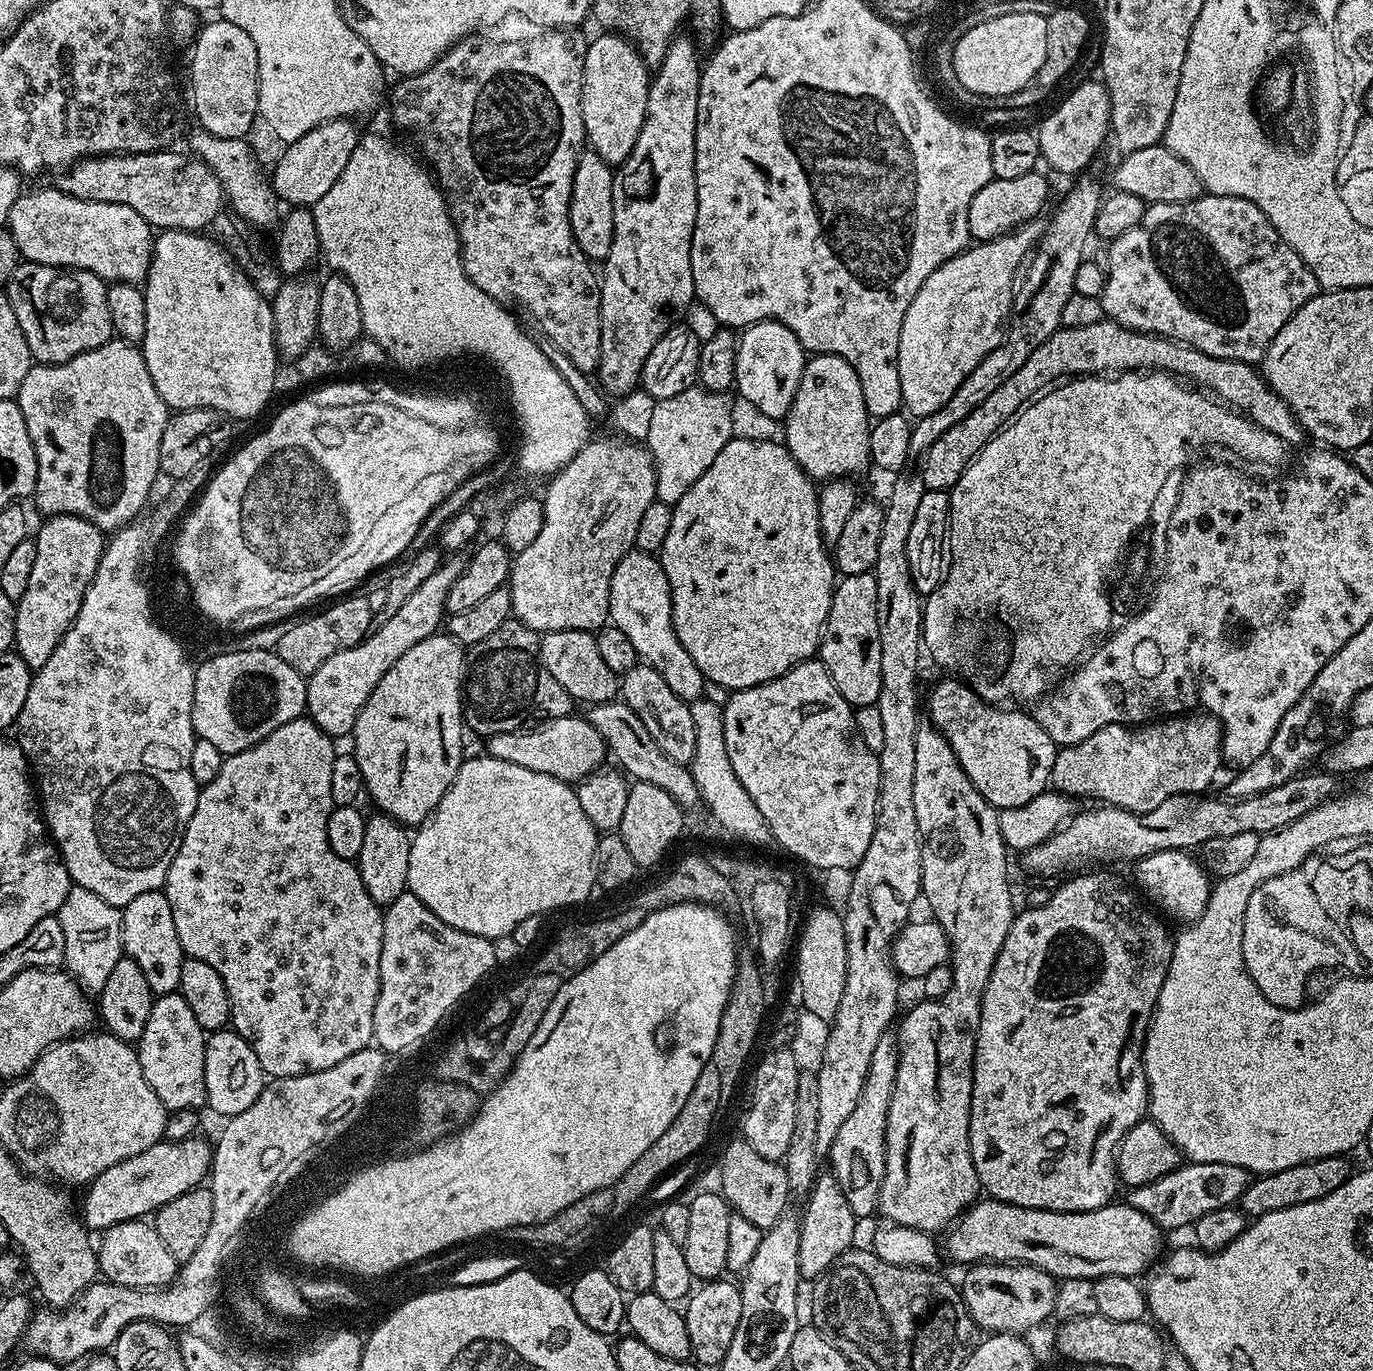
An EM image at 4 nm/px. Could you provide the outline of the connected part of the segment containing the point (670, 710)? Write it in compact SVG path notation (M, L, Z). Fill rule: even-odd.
M638 662L629 672L623 673L618 692L623 703L628 704L638 718L642 718L642 726L650 730L650 738L654 738L658 750L662 750L662 754L666 754L666 758L675 764L691 765L694 758L694 718L689 701L674 694L666 686L662 674L643 662Z

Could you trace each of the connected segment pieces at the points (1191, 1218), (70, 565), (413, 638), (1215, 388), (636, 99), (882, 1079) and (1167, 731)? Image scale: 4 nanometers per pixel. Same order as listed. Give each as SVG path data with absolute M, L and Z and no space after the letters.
M1226 1162L1205 1164L1181 1163L1170 1174L1162 1174L1146 1186L1138 1186L1127 1193L1126 1203L1146 1214L1162 1230L1192 1226L1203 1215L1219 1208L1231 1208L1243 1196L1250 1183L1250 1174L1242 1166L1226 1166Z
M49 516L43 522L45 524L34 532L36 553L30 583L26 586L26 594L15 601L14 651L33 670L42 667L46 658L54 654L58 642L74 622L106 543L105 533L86 522L86 518Z
M445 559L440 568L434 570L434 574L430 574L426 582L419 584L414 594L406 598L406 602L396 611L394 618L383 621L379 625L380 629L377 627L359 644L344 648L338 654L326 658L326 662L322 662L322 666L318 666L318 670L307 677L306 712L325 734L333 738L347 737L356 725L356 719L366 698L370 698L374 686L378 686L386 670L390 670L390 666L394 666L394 662L398 662L398 658L402 658L402 654L406 654L410 646L433 635L439 629L436 628L439 624L441 627L446 616L446 598L450 594L450 586L458 582L464 566L463 559Z
M1103 318L1088 326L1076 326L1068 328L1062 326L1026 362L1022 362L1022 370L1018 374L1006 378L986 402L982 402L977 408L969 414L958 426L951 428L934 446L930 446L926 463L928 463L928 476L926 480L927 487L932 490L951 489L953 483L960 479L965 468L976 459L976 455L985 448L992 440L993 436L1009 423L1015 417L1021 408L1032 403L1037 396L1045 390L1051 389L1057 382L1065 378L1075 378L1078 376L1099 376L1101 374L1119 374L1121 372L1139 372L1141 370L1155 370L1158 372L1169 372L1171 376L1177 377L1205 393L1211 394L1217 401L1223 402L1227 407L1245 415L1252 423L1257 424L1262 430L1274 434L1279 440L1284 441L1285 445L1300 444L1306 440L1306 433L1296 421L1296 415L1282 402L1282 398L1273 390L1264 378L1264 373L1257 365L1238 362L1237 360L1223 360L1214 358L1210 354L1202 354L1202 350L1192 348L1189 344L1179 344L1176 340L1167 340L1165 336L1153 336L1151 332L1135 332L1118 322Z
M600 34L596 41L584 49L584 85L582 86L582 118L584 135L591 151L597 152L610 166L618 166L634 150L638 134L646 118L646 102L650 72L639 52L619 34Z
M884 1035L878 1046L874 1046L874 1058L870 1058L870 1070L864 1079L862 1098L858 1098L858 1106L854 1106L850 1118L842 1122L831 1148L826 1152L829 1162L832 1163L830 1174L838 1182L850 1210L857 1218L864 1218L877 1211L880 1180L884 1176L886 1114L894 1090L899 1061L897 1041L893 1037L891 1040L891 1035Z
M1200 710L1195 714L1177 714L1160 718L1143 726L1107 724L1102 730L1094 730L1090 738L1082 738L1077 744L1063 745L1057 751L1052 767L1051 787L1073 798L1093 796L1093 801L1104 806L1121 808L1127 812L1143 814L1153 812L1171 796L1204 794L1212 784L1216 771L1222 765L1224 730L1215 716Z

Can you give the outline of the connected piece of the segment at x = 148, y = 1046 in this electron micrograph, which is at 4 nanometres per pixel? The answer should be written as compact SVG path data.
M179 991L167 992L165 996L156 996L152 1001L150 1018L146 1018L146 1030L142 1030L142 1038L138 1041L140 1065L146 1082L150 1082L150 1090L158 1094L169 1112L178 1110L200 1110L206 1104L206 1086L204 1085L204 1041L206 1033L202 1026L198 1026L190 1006L186 1006L186 998L182 998Z

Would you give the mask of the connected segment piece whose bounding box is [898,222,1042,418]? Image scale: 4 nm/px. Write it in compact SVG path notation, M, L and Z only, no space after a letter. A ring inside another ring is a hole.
M1025 222L1005 236L973 243L934 270L922 282L918 294L914 294L902 318L898 338L898 378L902 382L903 407L909 408L907 411L913 417L929 416L946 406L954 398L954 390L966 382L970 370L1004 343L1018 273L1042 235L1038 225Z

